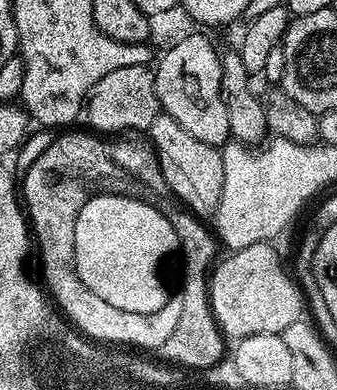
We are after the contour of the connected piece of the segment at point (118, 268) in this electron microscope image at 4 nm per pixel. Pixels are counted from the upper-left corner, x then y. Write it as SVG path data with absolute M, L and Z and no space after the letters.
M129 193L100 194L90 194L86 198L83 209L79 209L79 217L75 217L75 269L77 270L79 281L83 281L83 285L87 285L87 289L91 289L91 293L95 293L101 300L107 301L107 305L115 305L115 309L123 309L127 313L147 314L163 308L164 303L171 296L171 291L165 288L165 279L161 276L161 262L169 254L174 254L178 250L177 234L171 225L171 221L167 221L167 217L163 217L163 213L159 213L159 209L147 205L141 198L134 197L133 195L132 197L129 196Z

